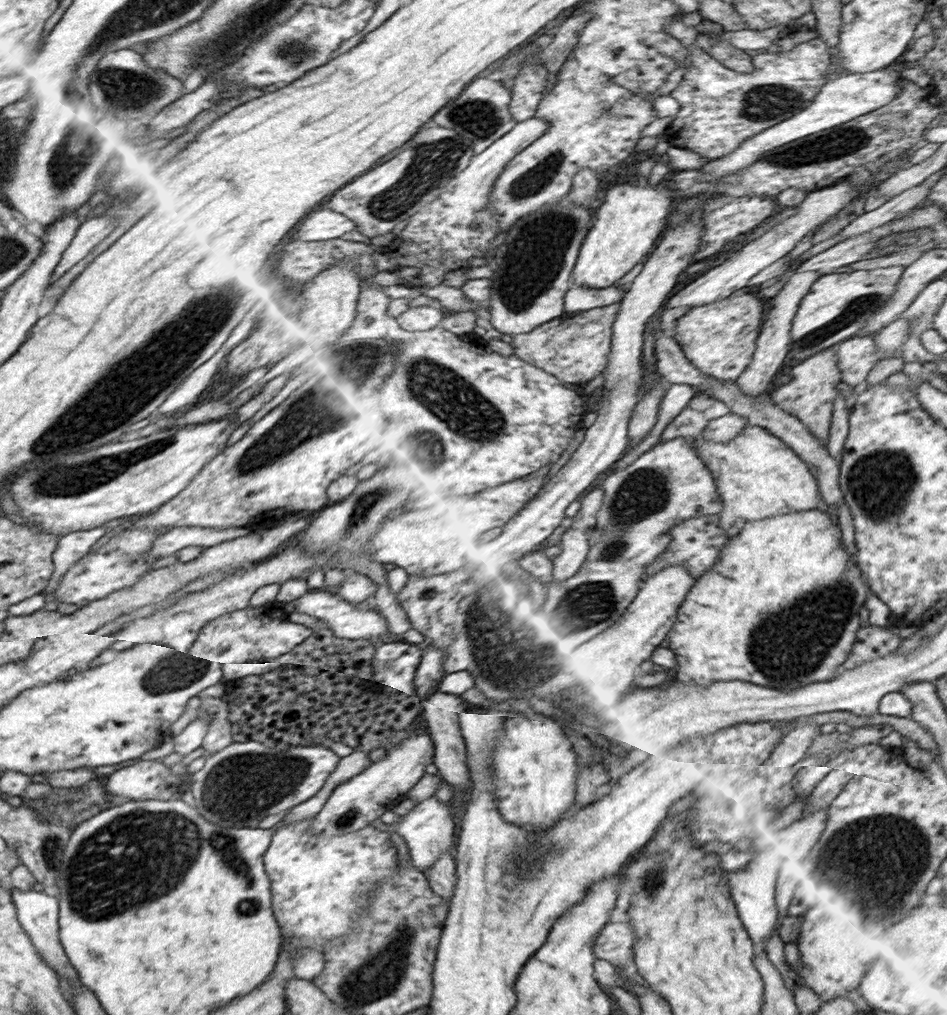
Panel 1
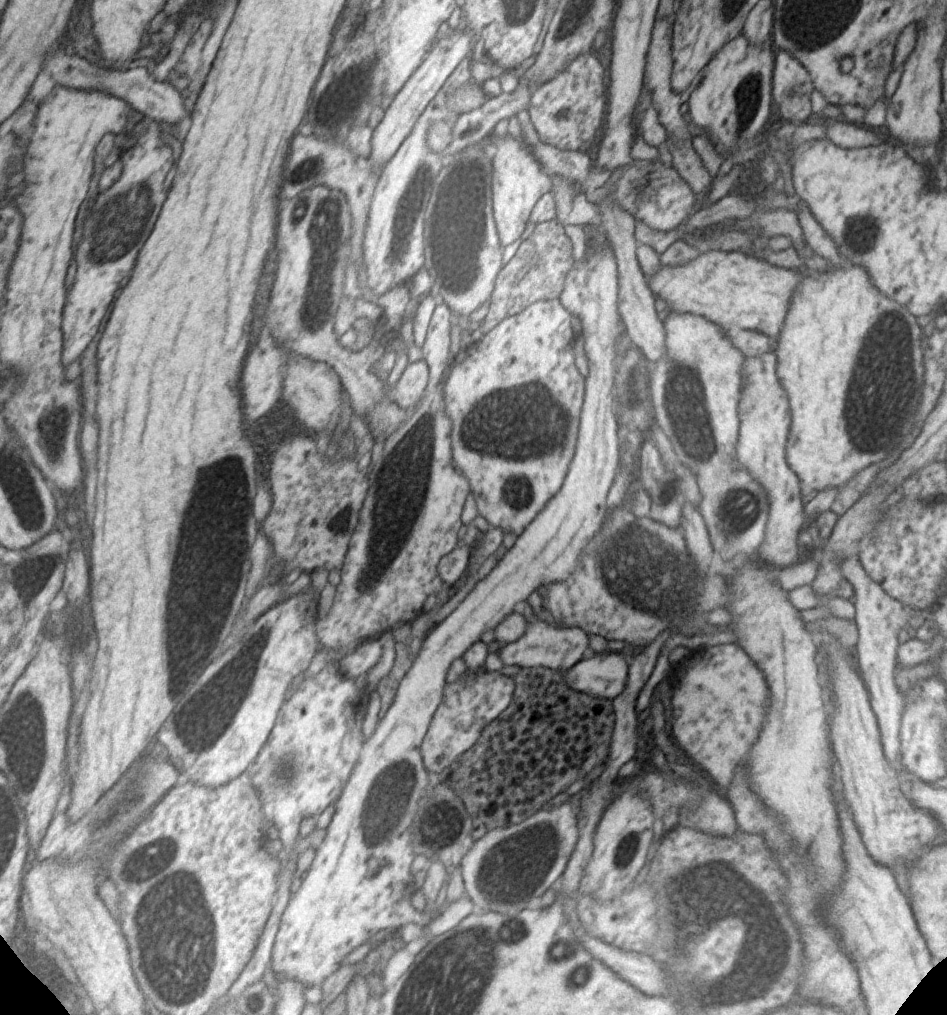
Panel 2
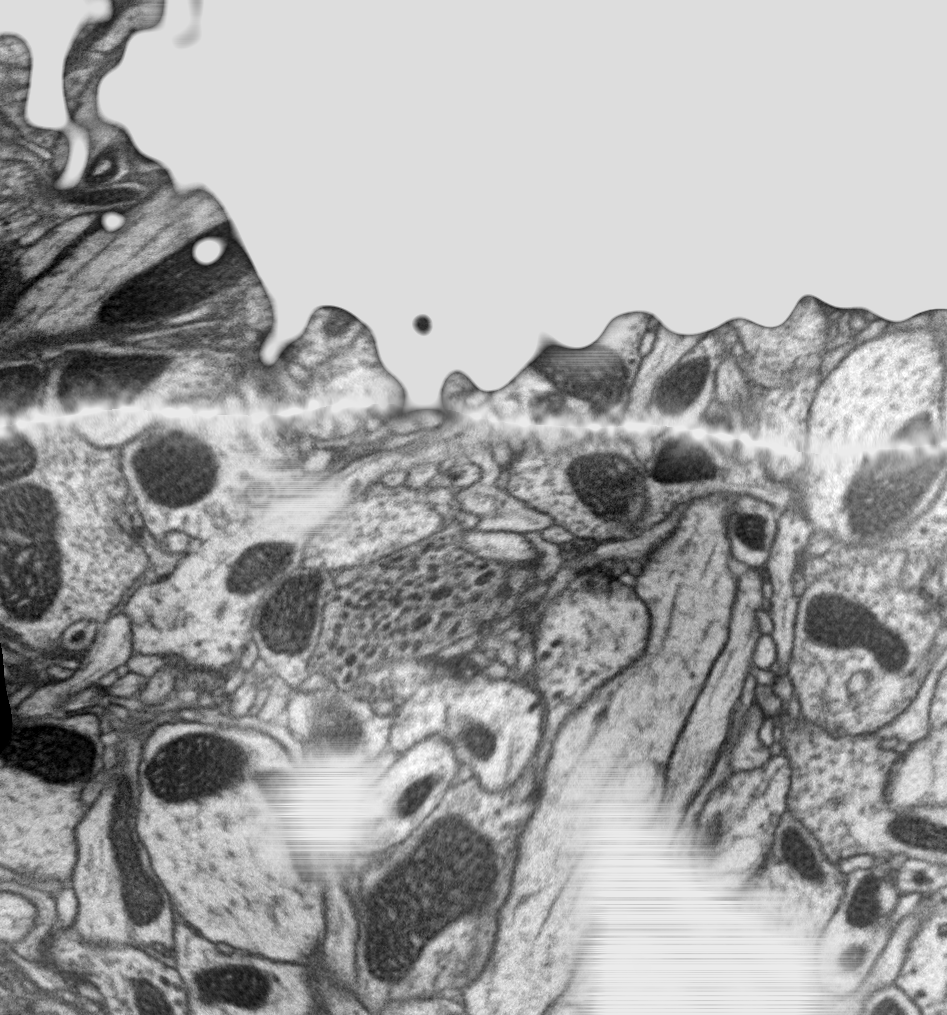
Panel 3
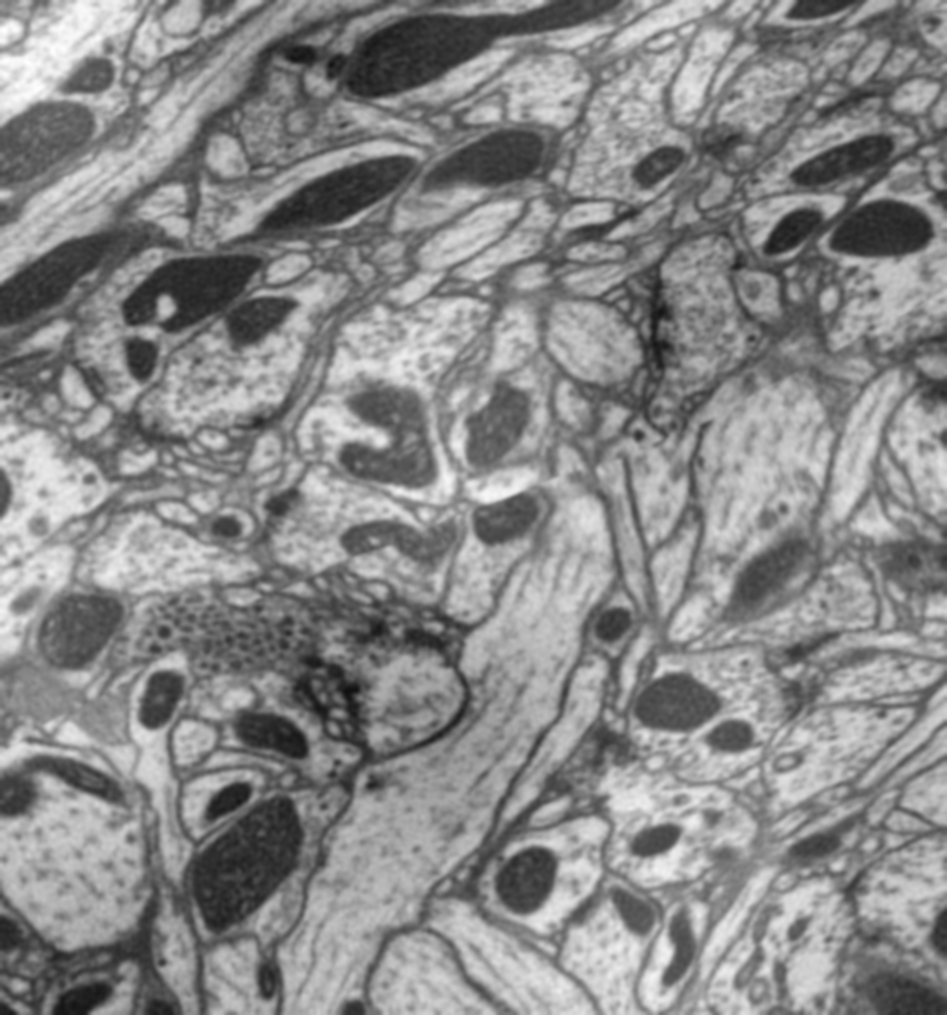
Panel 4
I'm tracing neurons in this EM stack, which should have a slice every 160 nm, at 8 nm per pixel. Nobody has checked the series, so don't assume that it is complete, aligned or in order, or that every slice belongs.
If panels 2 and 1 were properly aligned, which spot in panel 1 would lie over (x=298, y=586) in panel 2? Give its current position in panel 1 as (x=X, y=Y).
(x=201, y=426)

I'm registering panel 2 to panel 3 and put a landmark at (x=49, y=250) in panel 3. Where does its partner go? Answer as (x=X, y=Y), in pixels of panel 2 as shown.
(x=77, y=630)

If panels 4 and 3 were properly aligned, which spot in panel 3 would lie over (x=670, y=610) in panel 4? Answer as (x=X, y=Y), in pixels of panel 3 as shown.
(x=809, y=513)

